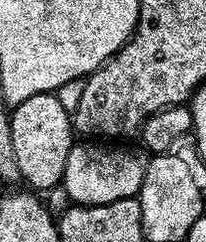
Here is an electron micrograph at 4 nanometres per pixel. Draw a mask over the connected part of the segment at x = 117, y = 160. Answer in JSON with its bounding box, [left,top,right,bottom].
[61,140,147,206]

